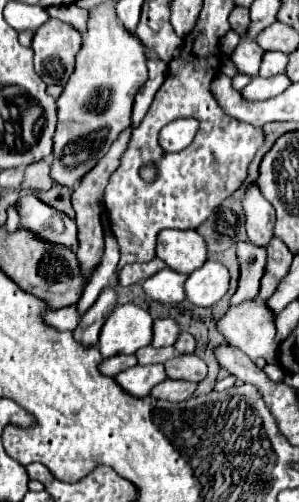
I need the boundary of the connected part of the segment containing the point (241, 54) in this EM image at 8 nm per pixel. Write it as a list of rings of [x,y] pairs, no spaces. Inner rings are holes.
[[[242,38],[240,44],[236,46],[236,50],[232,52],[230,60],[234,62],[234,66],[236,66],[236,70],[238,70],[240,74],[256,76],[256,74],[258,74],[258,68],[260,68],[262,54],[264,54],[264,50],[256,44],[256,40]]]

